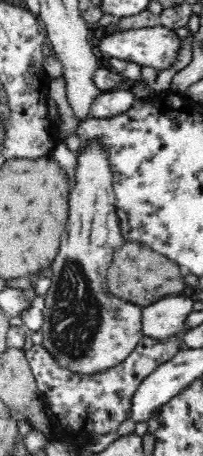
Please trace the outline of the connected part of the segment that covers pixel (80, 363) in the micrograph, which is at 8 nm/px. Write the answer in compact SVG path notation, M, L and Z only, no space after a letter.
M101 136L89 138L75 153L75 185L69 191L69 219L61 235L61 251L51 267L51 284L44 296L42 344L59 365L77 374L94 374L121 363L144 336L142 307L114 296L106 284L106 271L113 253L124 245L116 211L109 152Z

